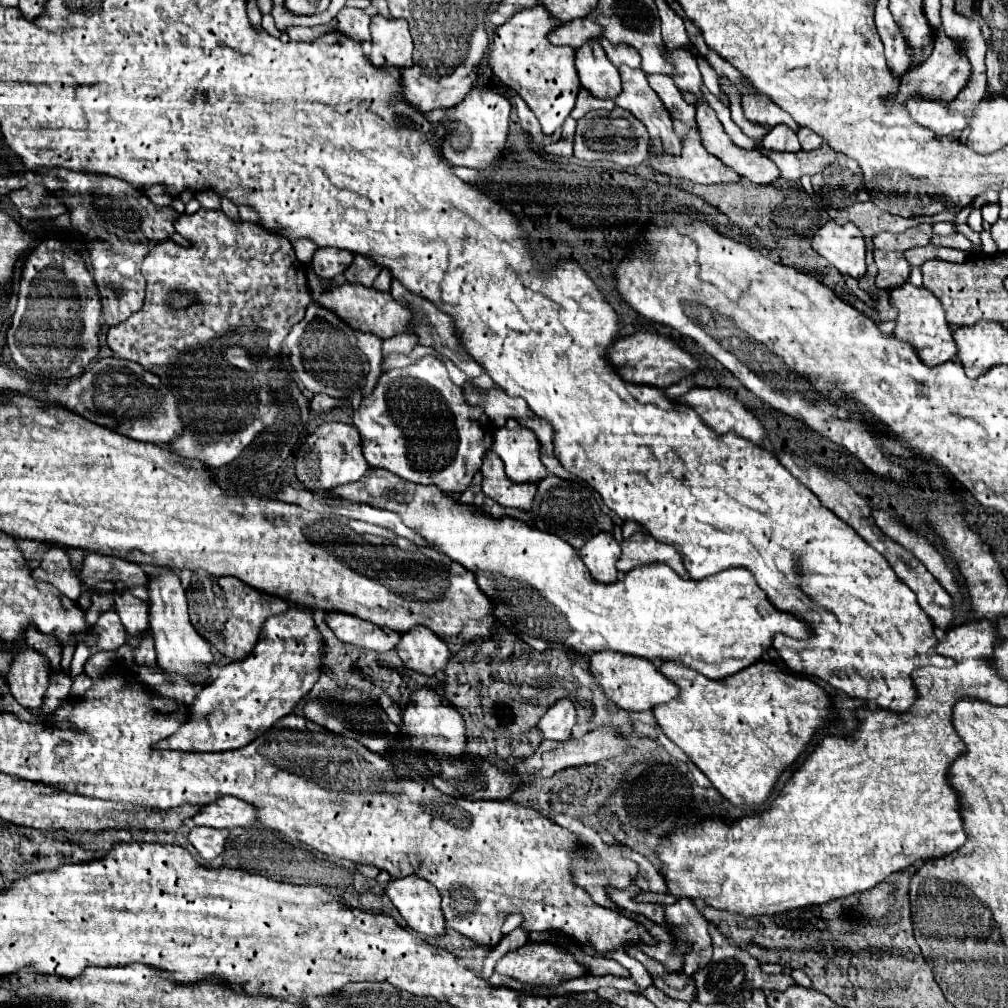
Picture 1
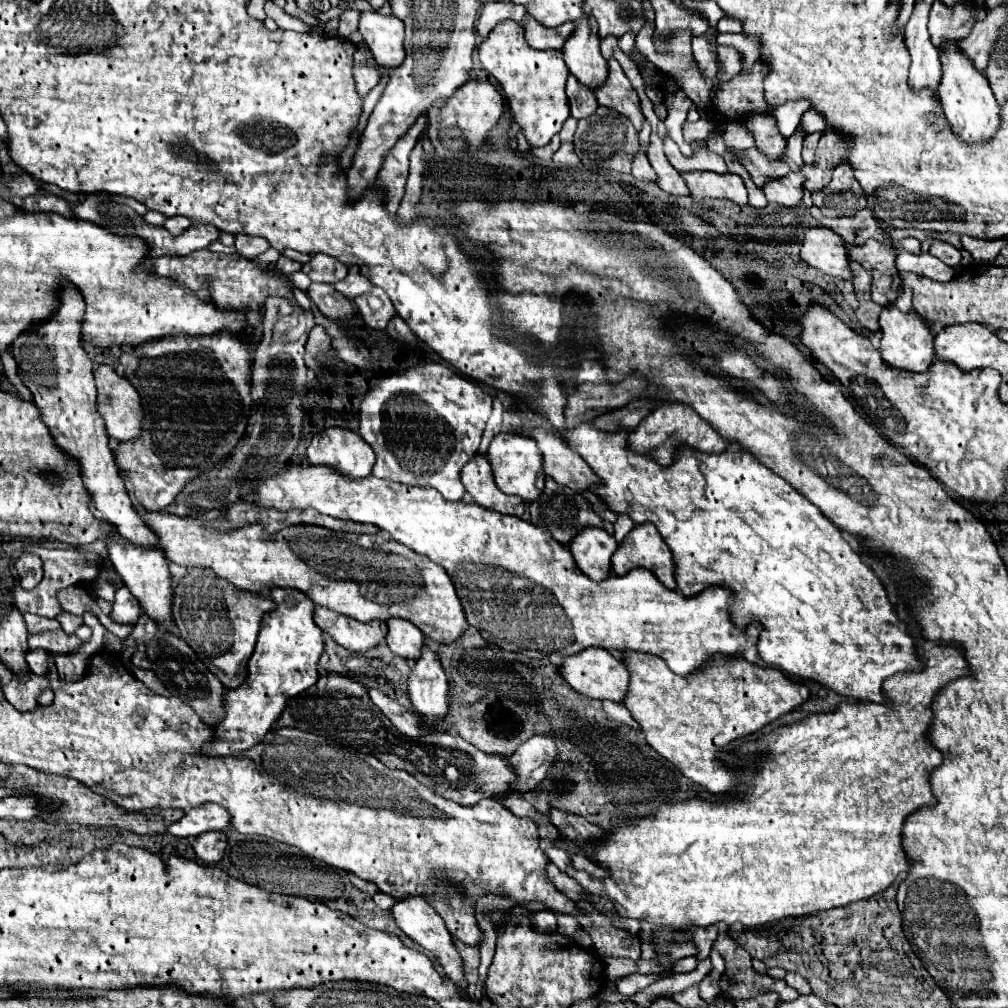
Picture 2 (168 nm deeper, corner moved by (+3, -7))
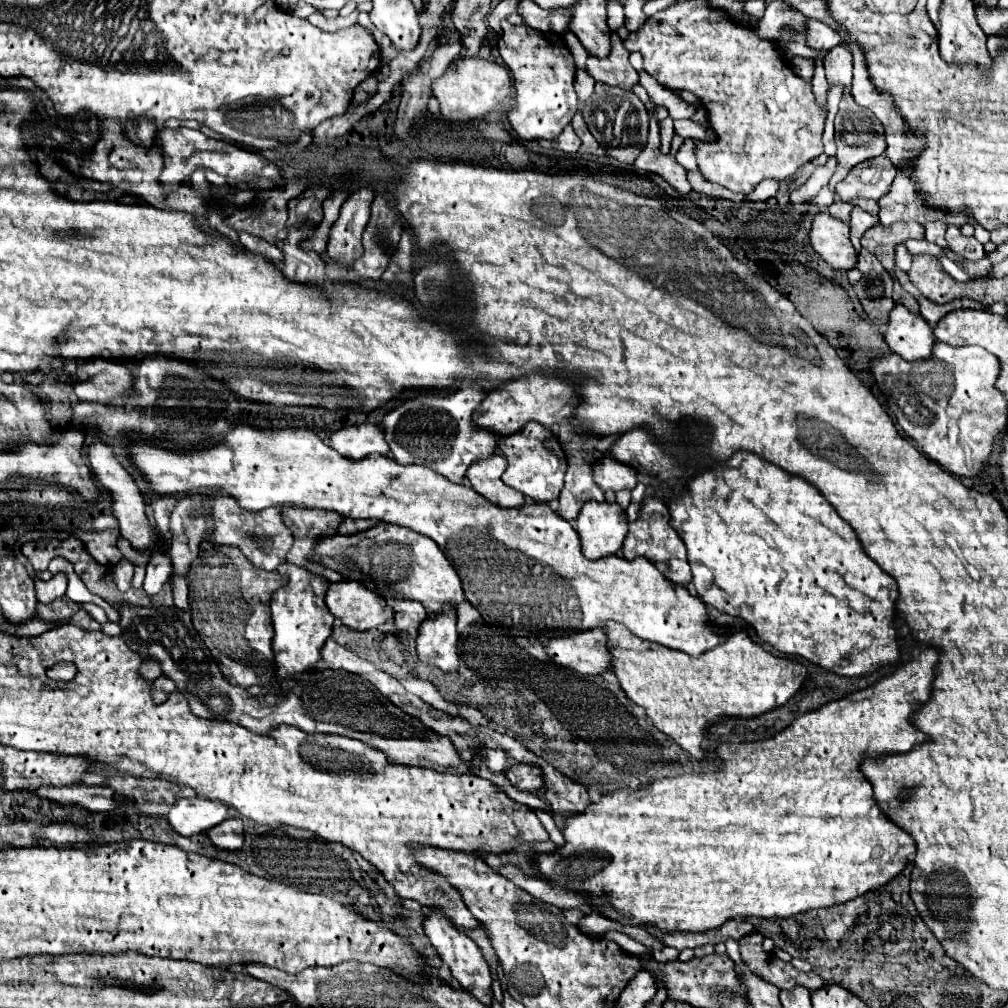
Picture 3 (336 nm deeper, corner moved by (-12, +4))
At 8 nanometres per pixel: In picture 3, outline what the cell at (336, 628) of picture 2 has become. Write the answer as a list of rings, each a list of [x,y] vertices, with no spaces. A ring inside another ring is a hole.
[[[359,582],[331,584],[325,596],[325,604],[335,618],[339,618],[351,630],[359,632],[393,622],[395,614],[379,594],[363,588]]]

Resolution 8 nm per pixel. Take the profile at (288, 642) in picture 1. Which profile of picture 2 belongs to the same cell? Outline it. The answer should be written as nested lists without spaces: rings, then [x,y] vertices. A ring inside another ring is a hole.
[[[272,587],[270,593],[276,601],[276,609],[268,611],[262,619],[258,643],[250,657],[248,679],[224,695],[226,715],[218,723],[212,743],[206,745],[208,755],[238,755],[238,751],[258,745],[284,711],[284,703],[318,681],[322,631],[312,621],[314,603],[302,591]]]

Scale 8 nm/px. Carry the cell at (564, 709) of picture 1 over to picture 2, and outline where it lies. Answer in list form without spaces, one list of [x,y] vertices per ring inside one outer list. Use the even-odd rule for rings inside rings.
[[[534,735],[524,745],[516,749],[508,763],[516,769],[516,783],[512,783],[512,791],[528,793],[532,791],[544,777],[550,765],[556,761],[556,741],[548,735]]]

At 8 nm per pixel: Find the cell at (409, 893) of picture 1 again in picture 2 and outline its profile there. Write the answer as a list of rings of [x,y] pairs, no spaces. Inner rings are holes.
[[[410,897],[410,899],[404,899],[404,901],[398,901],[394,907],[392,907],[392,915],[396,919],[396,925],[418,945],[422,945],[426,951],[430,951],[438,963],[444,967],[444,973],[450,981],[456,983],[458,991],[460,993],[466,993],[468,989],[468,981],[464,979],[464,971],[462,971],[462,957],[458,955],[454,943],[452,943],[452,937],[442,921],[442,917],[426,903],[424,897]]]

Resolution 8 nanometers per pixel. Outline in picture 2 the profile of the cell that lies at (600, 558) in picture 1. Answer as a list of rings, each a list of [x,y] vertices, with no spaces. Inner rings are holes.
[[[586,527],[568,543],[568,549],[584,575],[592,581],[602,581],[610,575],[610,557],[618,543],[602,527]]]

